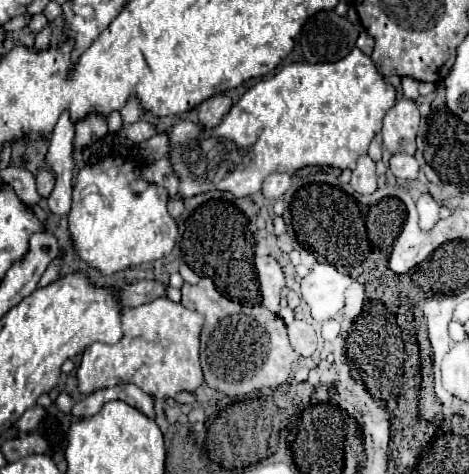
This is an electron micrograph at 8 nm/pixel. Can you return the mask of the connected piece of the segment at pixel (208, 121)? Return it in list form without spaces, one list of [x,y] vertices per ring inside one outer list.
[[[225,94],[207,98],[197,108],[197,112],[199,112],[199,124],[201,126],[209,126],[209,128],[219,126],[221,124],[221,118],[231,110],[231,104],[233,104],[231,98],[225,96]]]

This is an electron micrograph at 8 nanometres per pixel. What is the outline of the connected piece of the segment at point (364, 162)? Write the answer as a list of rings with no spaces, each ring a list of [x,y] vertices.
[[[361,156],[357,160],[357,168],[351,176],[351,186],[359,194],[371,194],[377,190],[377,176],[375,176],[375,162],[369,156]]]

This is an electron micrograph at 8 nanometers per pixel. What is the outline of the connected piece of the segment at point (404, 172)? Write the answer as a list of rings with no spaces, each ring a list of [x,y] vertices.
[[[395,154],[391,156],[391,171],[398,180],[417,180],[419,162],[413,156]]]

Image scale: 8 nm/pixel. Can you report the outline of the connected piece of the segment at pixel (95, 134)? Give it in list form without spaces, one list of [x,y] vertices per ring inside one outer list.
[[[91,112],[77,122],[75,130],[75,150],[83,150],[107,134],[107,118]]]

